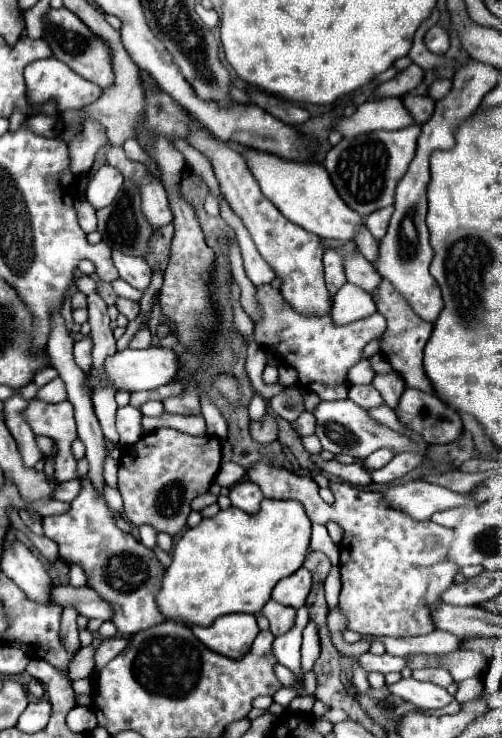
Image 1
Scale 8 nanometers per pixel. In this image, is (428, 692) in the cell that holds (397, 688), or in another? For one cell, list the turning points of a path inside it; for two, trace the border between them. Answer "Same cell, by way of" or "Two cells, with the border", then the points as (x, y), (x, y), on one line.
Same cell, by way of (417, 688)

